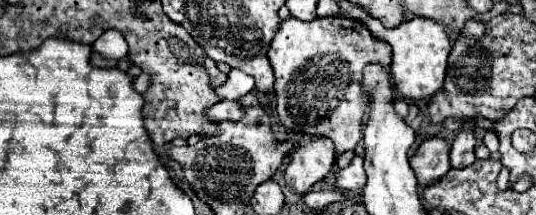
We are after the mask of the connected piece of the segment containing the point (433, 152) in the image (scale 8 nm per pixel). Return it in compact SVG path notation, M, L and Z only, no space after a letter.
M439 137L425 139L411 157L411 167L415 171L419 187L427 187L439 181L451 169L449 143Z

